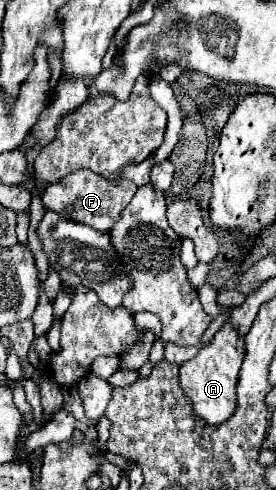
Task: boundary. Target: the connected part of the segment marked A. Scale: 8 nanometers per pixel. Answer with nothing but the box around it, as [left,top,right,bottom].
[179,324,245,426]

